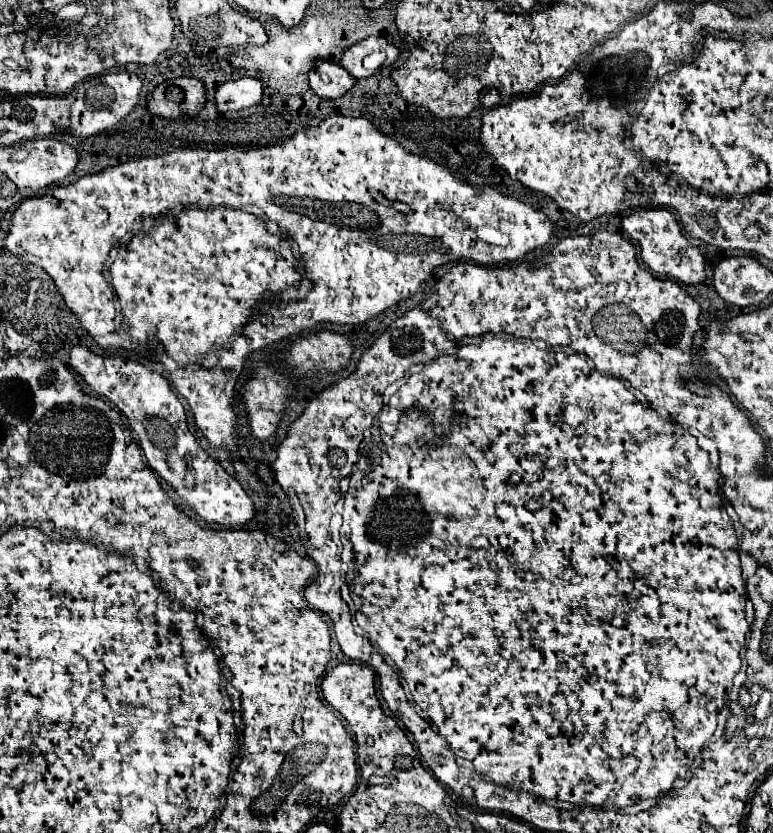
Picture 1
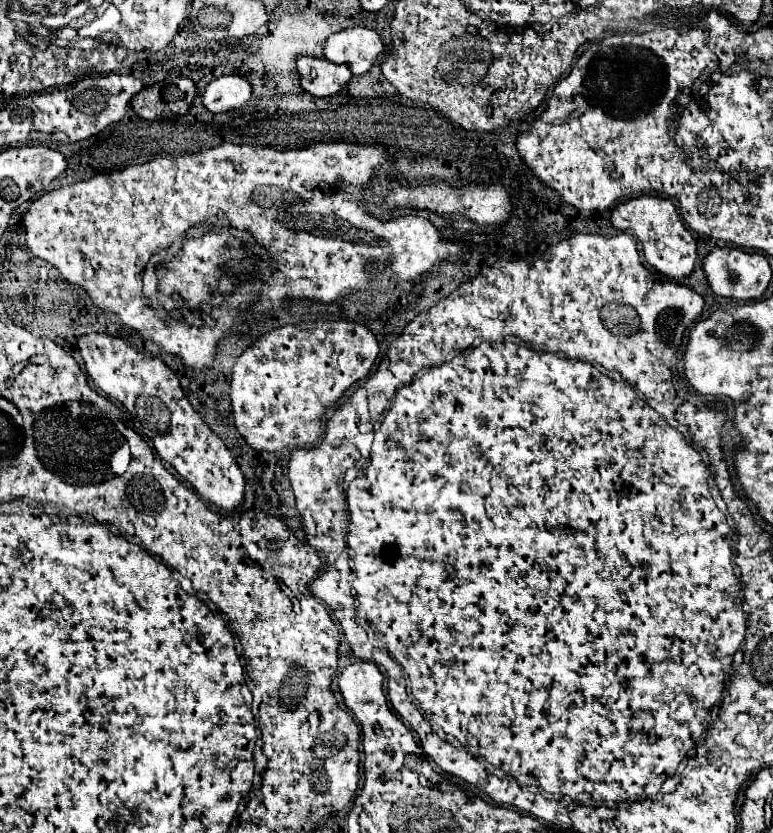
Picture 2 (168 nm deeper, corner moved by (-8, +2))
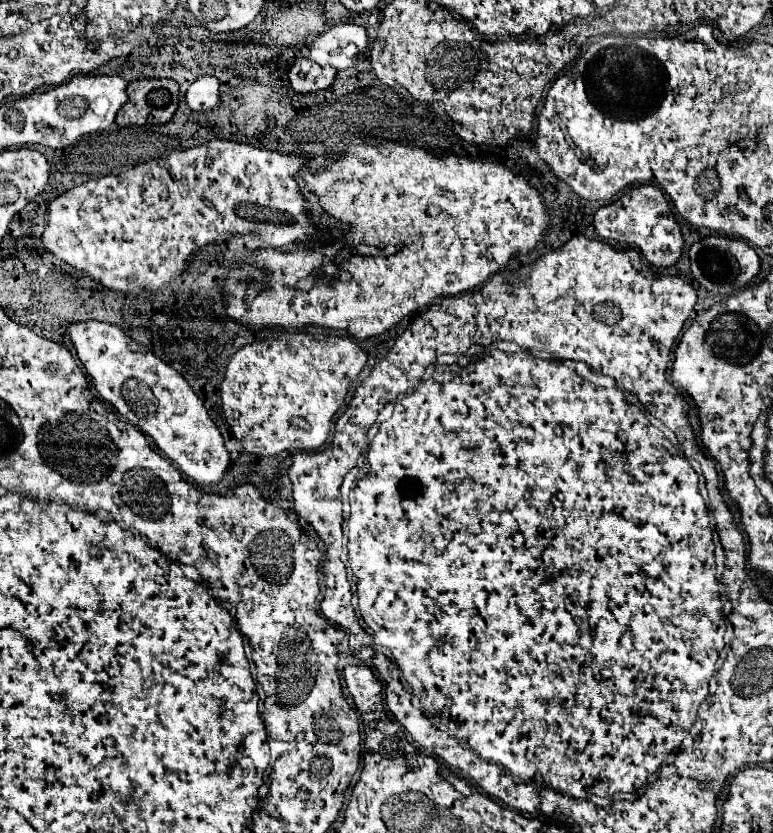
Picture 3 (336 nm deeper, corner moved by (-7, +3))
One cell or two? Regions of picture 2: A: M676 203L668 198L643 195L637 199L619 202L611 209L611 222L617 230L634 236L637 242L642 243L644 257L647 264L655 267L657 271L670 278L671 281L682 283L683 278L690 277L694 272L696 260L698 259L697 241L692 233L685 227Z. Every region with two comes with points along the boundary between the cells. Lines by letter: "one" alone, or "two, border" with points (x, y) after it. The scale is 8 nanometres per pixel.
A: one

